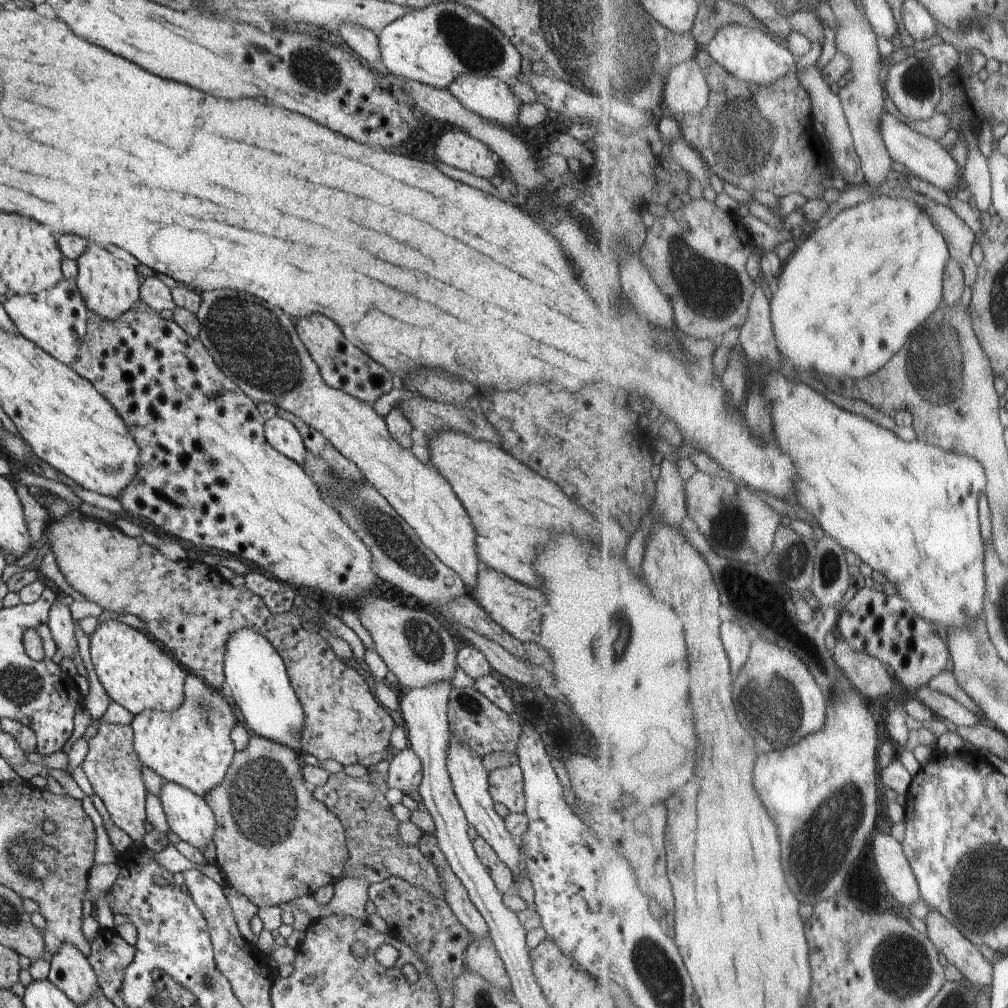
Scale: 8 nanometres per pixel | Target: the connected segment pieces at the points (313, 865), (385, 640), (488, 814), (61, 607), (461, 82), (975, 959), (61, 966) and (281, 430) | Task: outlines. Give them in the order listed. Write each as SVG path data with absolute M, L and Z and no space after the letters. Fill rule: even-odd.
M256 734L249 736L249 743L245 749L241 751L235 751L232 762L226 771L222 782L212 788L208 794L205 794L204 800L206 804L210 806L210 810L214 812L216 817L216 832L214 832L214 844L216 845L216 866L225 878L225 882L228 886L234 888L244 894L248 900L252 901L259 909L266 908L282 904L282 902L288 902L300 896L313 895L322 886L328 886L328 884L334 884L342 878L342 868L344 868L344 862L348 858L348 848L346 848L346 833L342 828L342 823L338 820L337 816L334 816L322 802L318 802L314 796L312 796L312 788L307 785L303 777L303 763L301 753L284 744L278 744L274 740L266 740L262 736Z
M370 594L360 598L352 608L358 612L362 626L368 630L374 649L404 688L424 688L452 680L457 666L455 639L436 616L422 609L422 605L408 608L378 594Z
M450 730L448 740L448 772L452 781L454 794L460 803L460 808L466 816L469 826L482 837L498 855L498 858L510 868L511 873L516 876L522 872L520 860L522 859L522 845L519 839L515 839L505 827L505 820L502 820L495 811L495 802L489 793L489 773L482 764L482 757L476 756L468 744L462 744L460 738L456 738Z
M57 601L52 604L49 612L49 629L52 632L52 638L62 654L68 658L74 658L78 652L76 643L76 624L72 619L69 606L63 602Z
M464 74L449 84L449 90L470 112L503 126L518 124L519 100L511 87L492 76Z
M936 908L926 921L929 937L950 962L961 968L969 980L989 990L993 986L996 965L982 954L980 946Z
M64 942L58 952L52 954L48 979L62 989L62 992L77 1006L86 1004L100 991L96 974L88 957L74 944Z
M276 415L264 421L264 436L278 452L296 464L303 465L307 448L298 429L285 418Z

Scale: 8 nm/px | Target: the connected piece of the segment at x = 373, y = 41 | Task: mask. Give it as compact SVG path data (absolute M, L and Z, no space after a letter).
M342 22L337 29L337 33L342 36L354 52L357 52L362 59L367 60L371 68L382 67L378 35L375 32L364 28L364 26Z

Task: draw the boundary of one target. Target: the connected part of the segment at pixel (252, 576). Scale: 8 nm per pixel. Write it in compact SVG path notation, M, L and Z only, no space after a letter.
M248 572L245 575L245 586L258 594L274 614L290 611L297 596L290 584L274 577L269 578L260 572Z

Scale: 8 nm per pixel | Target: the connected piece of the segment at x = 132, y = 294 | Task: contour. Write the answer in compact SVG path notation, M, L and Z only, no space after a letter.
M87 242L86 250L77 258L78 272L75 283L90 314L95 313L104 320L116 320L120 314L130 310L140 298L140 275L134 265L116 258L104 246L94 242Z

